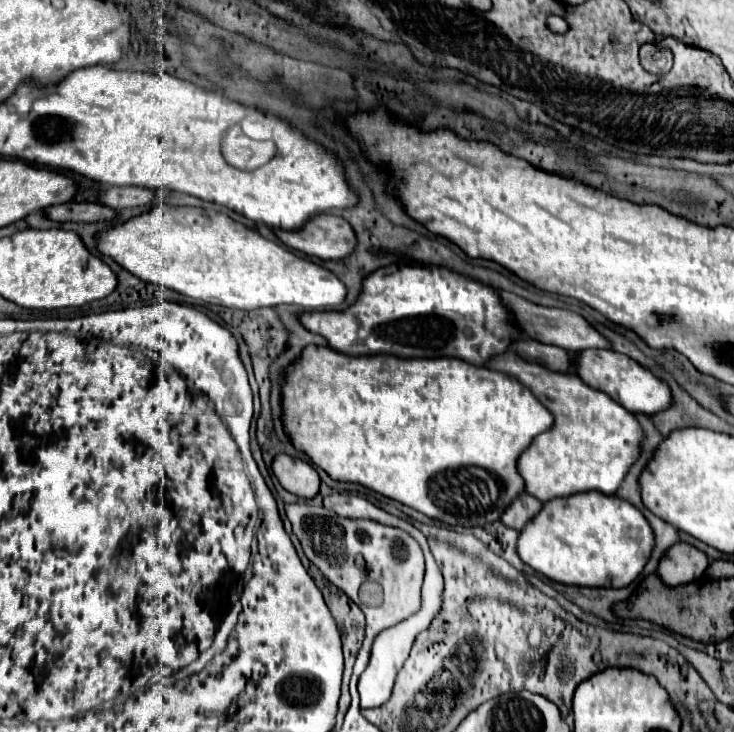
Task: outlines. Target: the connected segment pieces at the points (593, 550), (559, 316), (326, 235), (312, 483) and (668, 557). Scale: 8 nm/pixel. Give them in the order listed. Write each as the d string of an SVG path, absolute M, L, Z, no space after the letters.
M599 491L547 501L539 515L529 521L519 535L519 557L523 563L557 583L583 587L627 587L647 565L653 547L655 535L643 513L629 501L617 495L599 495Z
M501 291L501 297L503 297L503 303L507 303L507 307L513 311L523 333L539 343L557 345L557 347L563 347L565 351L573 351L573 353L581 353L585 349L611 349L611 343L595 327L591 327L581 315L577 315L573 311L541 307L541 305L529 303L529 301L525 301L513 293L507 293L507 291Z
M319 215L299 231L275 231L291 249L303 251L319 259L341 261L357 247L355 229L339 215Z
M279 453L271 465L279 483L297 497L315 497L319 491L319 475L317 471L299 457L291 457L287 453Z
M689 543L673 545L659 563L661 579L675 587L701 579L709 567L709 557Z

